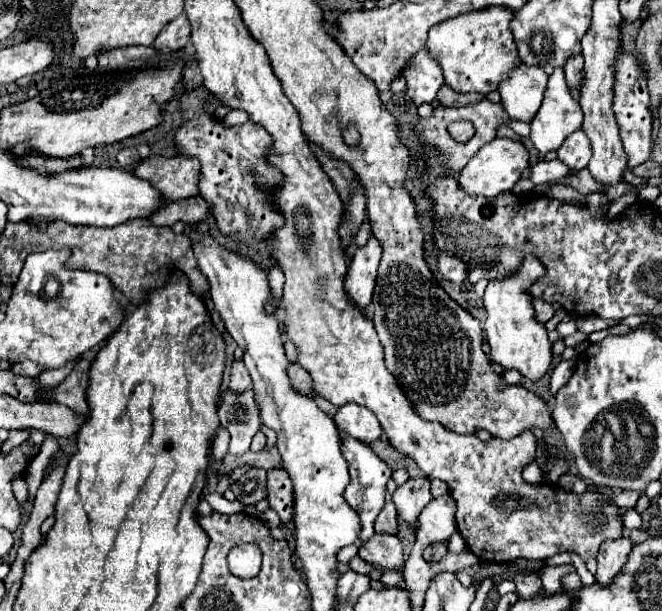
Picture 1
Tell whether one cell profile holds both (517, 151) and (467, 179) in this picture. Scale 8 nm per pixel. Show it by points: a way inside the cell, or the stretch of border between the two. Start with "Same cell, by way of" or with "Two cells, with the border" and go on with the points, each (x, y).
Same cell, by way of (514, 163), (468, 181)

